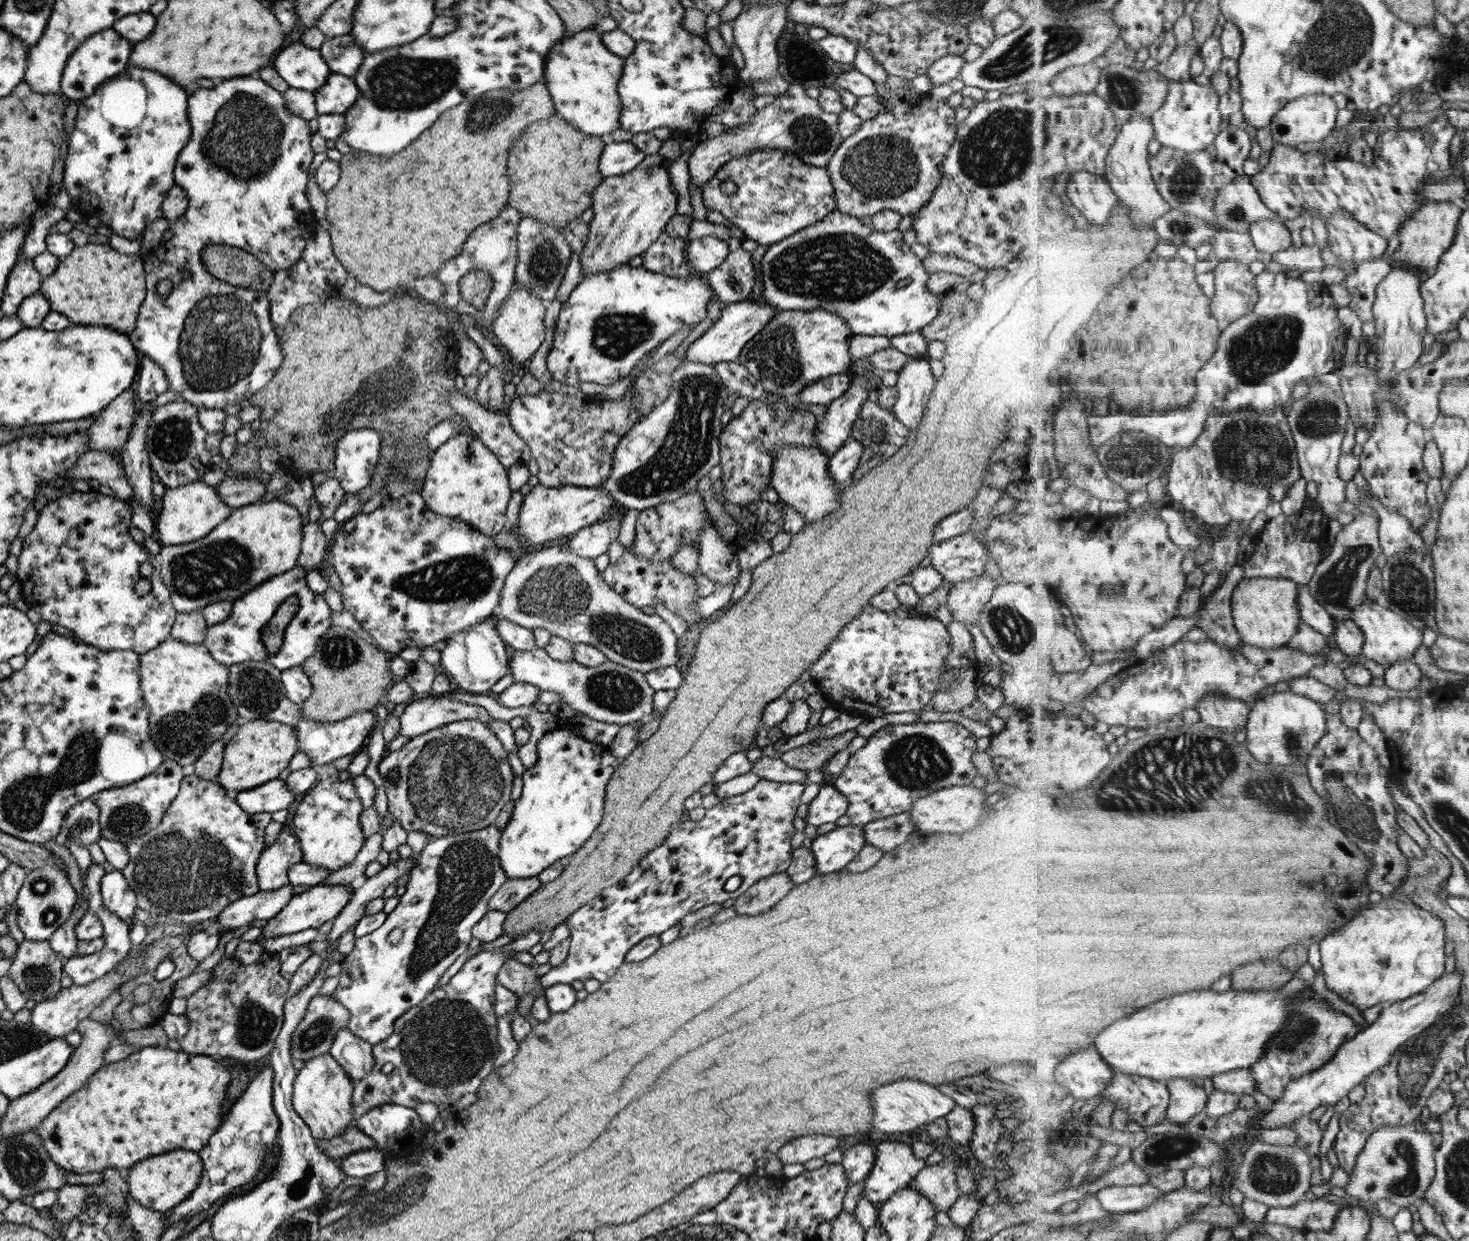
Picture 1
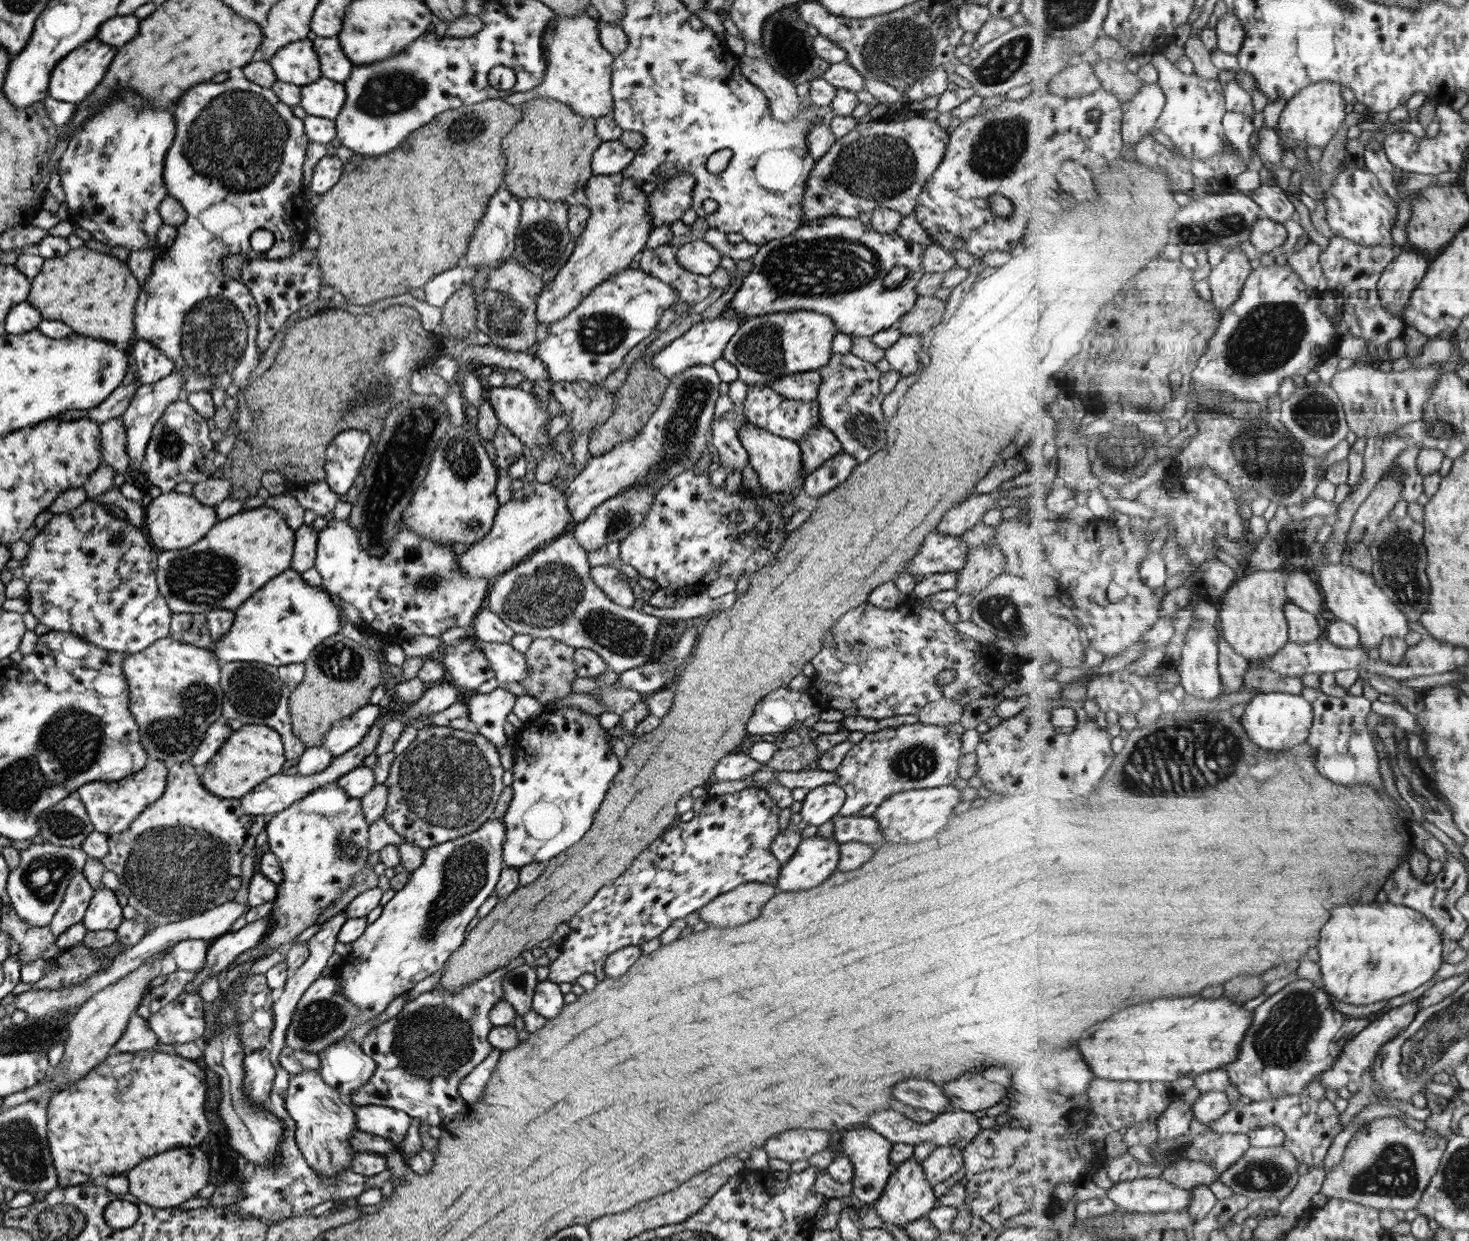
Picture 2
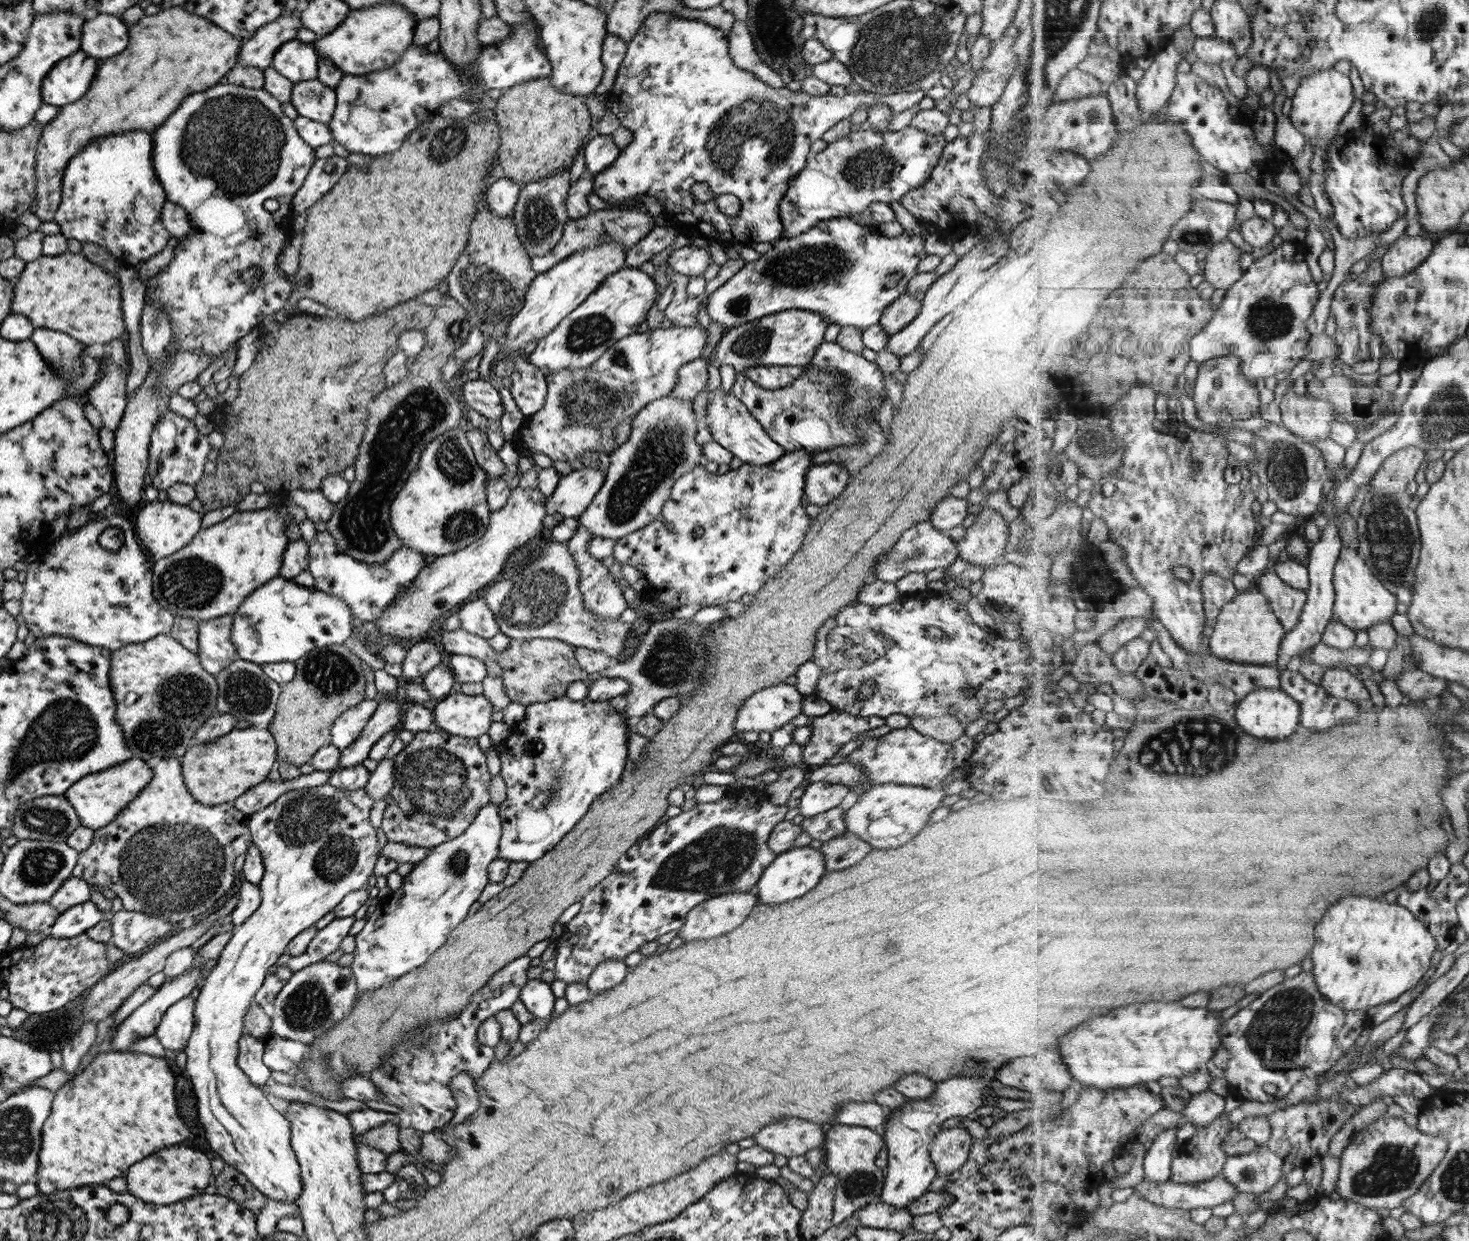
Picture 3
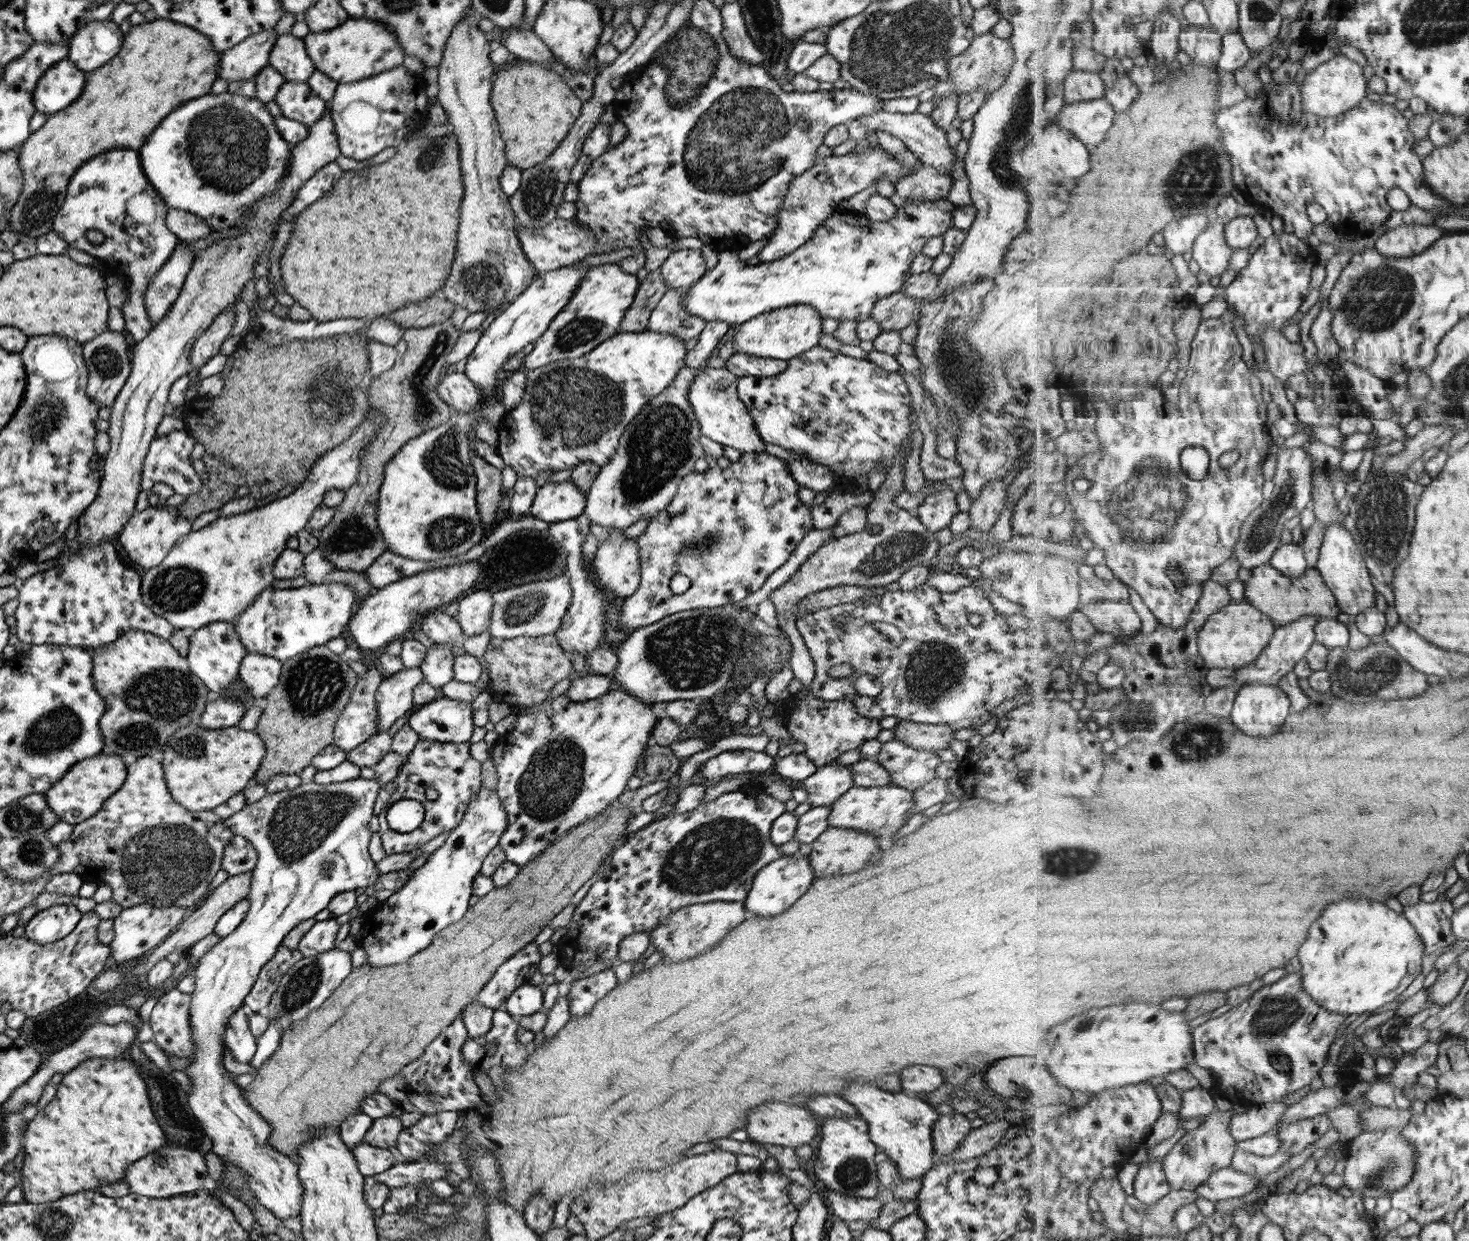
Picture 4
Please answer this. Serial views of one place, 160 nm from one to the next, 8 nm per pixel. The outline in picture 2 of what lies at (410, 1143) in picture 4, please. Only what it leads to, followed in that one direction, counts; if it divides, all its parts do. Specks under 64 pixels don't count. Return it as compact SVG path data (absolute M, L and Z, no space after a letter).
M493 1048L483 1061L460 1080L458 1095L464 1100L466 1108L480 1099L490 1072L493 1072L494 1064L498 1062L501 1053L502 1051L498 1048Z

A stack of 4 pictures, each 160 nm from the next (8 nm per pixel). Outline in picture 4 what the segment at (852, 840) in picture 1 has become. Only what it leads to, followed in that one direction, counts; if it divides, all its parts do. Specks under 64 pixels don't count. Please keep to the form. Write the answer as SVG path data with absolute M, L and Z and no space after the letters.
M797 853L792 856L780 856L777 860L772 860L766 864L755 874L751 888L742 901L744 910L751 912L753 917L759 918L781 915L781 912L787 910L802 896L813 879L814 876L807 858Z

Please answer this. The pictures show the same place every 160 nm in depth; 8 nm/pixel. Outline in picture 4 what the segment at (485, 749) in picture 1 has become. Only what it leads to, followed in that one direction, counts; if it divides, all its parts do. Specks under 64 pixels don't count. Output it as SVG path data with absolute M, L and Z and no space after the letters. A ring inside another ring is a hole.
M420 739L415 743L394 778L397 787L390 793L388 804L403 799L416 800L423 805L424 815L421 824L415 830L403 833L395 832L387 826L386 810L376 814L379 825L376 834L380 838L382 852L385 852L385 855L391 853L412 854L434 836L442 832L447 833L459 824L469 797L481 785L481 766L469 755L469 745L469 742L455 744ZM425 788L433 788L437 792L437 798L435 800L425 799L423 794Z

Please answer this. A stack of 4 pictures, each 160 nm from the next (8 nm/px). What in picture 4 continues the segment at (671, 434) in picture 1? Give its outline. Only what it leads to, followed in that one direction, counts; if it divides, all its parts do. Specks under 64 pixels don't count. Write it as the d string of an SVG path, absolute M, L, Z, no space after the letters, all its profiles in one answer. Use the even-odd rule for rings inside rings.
M707 321L698 334L696 345L684 356L684 364L695 370L719 346L721 338L729 332L731 327L731 324L723 321ZM570 479L546 483L536 490L528 514L543 522L556 523L583 514L585 496Z

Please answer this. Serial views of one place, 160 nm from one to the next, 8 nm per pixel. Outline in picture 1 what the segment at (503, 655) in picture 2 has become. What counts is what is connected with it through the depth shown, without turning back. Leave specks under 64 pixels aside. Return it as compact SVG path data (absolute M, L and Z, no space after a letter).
M508 648L509 652L509 674L513 683L521 682L532 684L540 689L540 691L553 692L560 696L559 702L567 705L576 715L581 715L599 722L606 722L614 725L624 725L633 723L636 720L648 718L653 708L654 690L649 686L641 672L625 668L625 666L606 661L600 666L587 668L576 664L573 660L567 662L555 661L545 655L541 649L519 651L517 649Z

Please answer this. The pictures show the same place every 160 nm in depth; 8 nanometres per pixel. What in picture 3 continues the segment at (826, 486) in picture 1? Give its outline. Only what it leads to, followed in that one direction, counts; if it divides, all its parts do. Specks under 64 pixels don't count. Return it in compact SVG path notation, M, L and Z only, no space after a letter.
M723 389L708 399L701 424L708 428L714 442L731 452L732 456L739 458L742 463L751 466L766 465L787 453L765 435L765 431L746 406L733 393Z

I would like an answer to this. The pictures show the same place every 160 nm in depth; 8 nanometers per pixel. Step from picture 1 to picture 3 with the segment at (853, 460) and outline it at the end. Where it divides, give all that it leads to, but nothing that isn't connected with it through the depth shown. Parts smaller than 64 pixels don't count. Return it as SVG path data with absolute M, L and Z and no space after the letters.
M838 462L811 465L804 478L804 494L811 504L825 505L839 496L850 479Z

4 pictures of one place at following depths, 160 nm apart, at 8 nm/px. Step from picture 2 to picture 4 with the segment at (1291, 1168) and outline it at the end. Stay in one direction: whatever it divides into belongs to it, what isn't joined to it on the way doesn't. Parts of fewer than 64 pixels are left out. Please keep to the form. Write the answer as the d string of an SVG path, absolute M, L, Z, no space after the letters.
M1236 1150L1231 1167L1243 1174L1257 1176L1259 1180L1265 1178L1268 1174L1279 1170L1287 1160L1290 1154L1278 1152L1271 1157L1261 1157L1246 1151Z

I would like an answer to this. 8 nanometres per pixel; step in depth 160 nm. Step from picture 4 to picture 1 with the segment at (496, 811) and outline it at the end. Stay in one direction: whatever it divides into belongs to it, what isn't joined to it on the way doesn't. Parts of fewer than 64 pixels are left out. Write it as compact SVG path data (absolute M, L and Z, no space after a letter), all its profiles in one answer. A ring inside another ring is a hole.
M491 824L478 831L432 838L420 850L396 908L373 932L356 938L353 949L339 963L338 984L332 996L348 1012L345 1027L351 1034L371 1047L386 1039L391 1034L393 1021L408 1008L417 1006L434 989L447 967L467 949L472 938L471 928L485 915L489 898L507 879L498 859L500 831ZM395 928L401 930L402 936L396 944L391 944L385 938Z

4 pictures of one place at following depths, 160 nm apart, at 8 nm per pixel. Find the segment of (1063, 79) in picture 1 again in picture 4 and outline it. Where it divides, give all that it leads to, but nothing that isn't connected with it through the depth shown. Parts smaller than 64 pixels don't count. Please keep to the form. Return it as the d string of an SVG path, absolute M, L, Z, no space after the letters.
M1073 69L1063 85L1064 97L1068 104L1106 96L1106 86L1100 73Z

